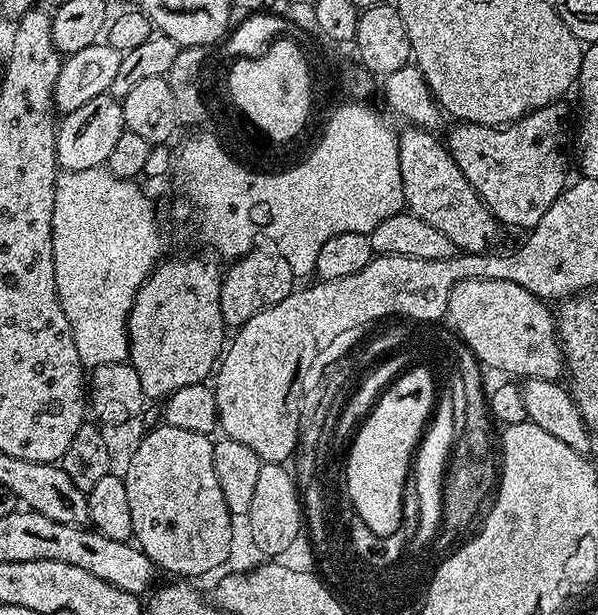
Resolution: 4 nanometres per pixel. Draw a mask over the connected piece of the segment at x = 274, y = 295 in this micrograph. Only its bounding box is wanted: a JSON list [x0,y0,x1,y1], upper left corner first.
[219,248,296,330]

